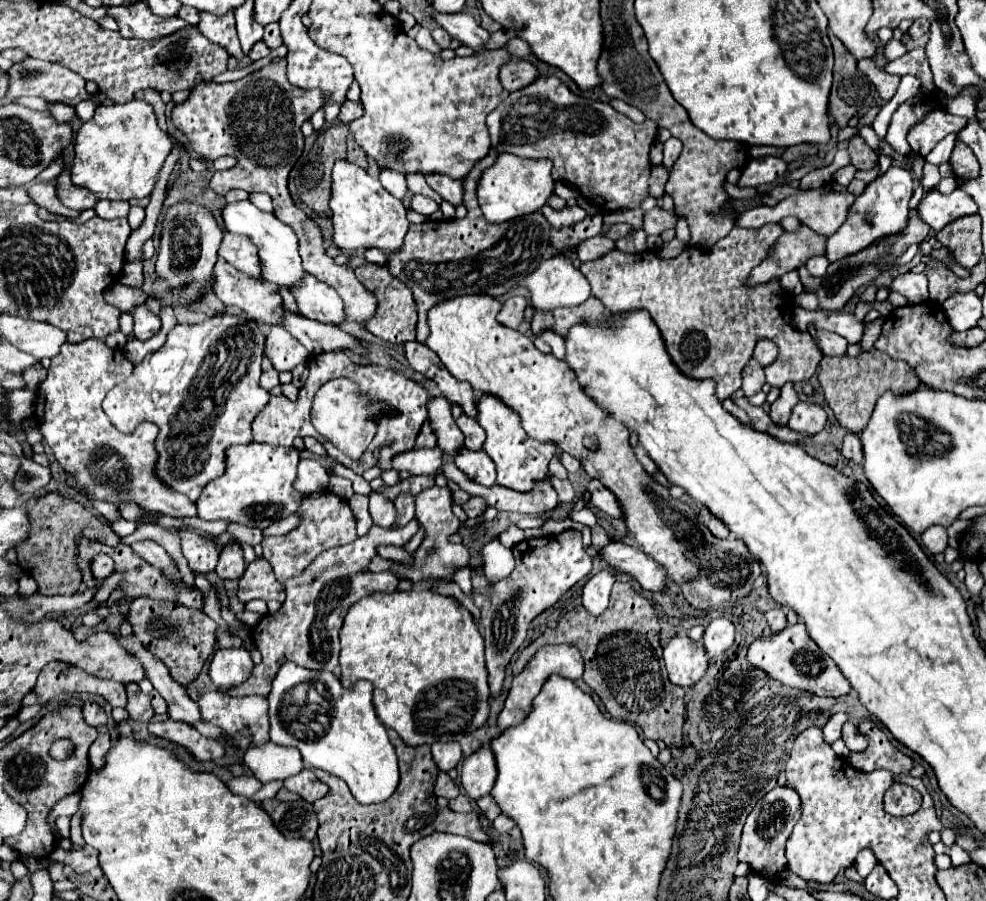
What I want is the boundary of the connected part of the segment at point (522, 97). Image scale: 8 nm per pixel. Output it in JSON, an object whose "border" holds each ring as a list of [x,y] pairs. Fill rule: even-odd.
{"border":[[[540,76],[530,86],[512,92],[508,100],[494,108],[494,112],[486,118],[486,126],[490,132],[492,146],[498,152],[510,152],[520,158],[552,160],[554,180],[576,186],[580,196],[592,202],[602,212],[612,212],[620,208],[640,208],[640,204],[648,196],[648,180],[652,170],[648,152],[658,134],[656,122],[644,120],[642,124],[636,124],[628,116],[616,112],[606,102],[572,94],[568,86],[554,76]]]}

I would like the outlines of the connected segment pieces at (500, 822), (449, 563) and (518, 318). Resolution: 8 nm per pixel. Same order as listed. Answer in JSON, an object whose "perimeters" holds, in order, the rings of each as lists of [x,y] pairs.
{"perimeters":[[[[500,814],[500,816],[492,822],[492,826],[496,828],[496,832],[498,832],[498,834],[506,834],[506,832],[510,832],[510,830],[514,828],[514,820],[510,820],[508,816]]],[[[438,484],[422,490],[418,496],[416,496],[416,518],[420,522],[420,526],[426,530],[426,538],[422,542],[422,546],[414,552],[414,564],[412,566],[406,566],[406,564],[400,564],[396,566],[396,562],[392,560],[384,560],[384,558],[376,558],[372,560],[370,568],[374,572],[378,570],[396,570],[396,576],[398,578],[412,578],[414,582],[420,582],[424,578],[452,578],[452,572],[460,566],[468,566],[468,558],[470,558],[470,552],[466,546],[462,544],[450,544],[448,542],[448,536],[454,534],[460,526],[460,520],[452,514],[452,492],[450,488],[440,488]]],[[[510,296],[504,302],[504,306],[502,306],[500,314],[498,314],[498,322],[504,324],[504,326],[508,326],[508,328],[518,328],[520,322],[522,322],[522,318],[524,318],[526,304],[528,302],[522,296]]]]}

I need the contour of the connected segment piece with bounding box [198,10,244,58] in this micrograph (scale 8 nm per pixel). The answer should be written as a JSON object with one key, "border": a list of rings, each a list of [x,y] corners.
{"border":[[[200,12],[200,22],[198,22],[200,32],[208,36],[208,40],[224,46],[232,56],[242,58],[244,54],[240,52],[240,42],[236,36],[236,26],[234,26],[234,12],[226,12],[224,16],[216,16],[210,12]]]}

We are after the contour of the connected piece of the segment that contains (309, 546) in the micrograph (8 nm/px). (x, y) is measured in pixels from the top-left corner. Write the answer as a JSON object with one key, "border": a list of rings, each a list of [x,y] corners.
{"border":[[[324,490],[306,496],[294,514],[300,516],[300,524],[294,530],[290,530],[284,536],[268,536],[262,540],[262,548],[264,548],[262,558],[270,562],[276,580],[280,580],[280,584],[286,584],[286,580],[292,576],[300,576],[324,550],[350,544],[352,540],[358,538],[356,518],[350,510],[348,500],[342,500],[334,492]]]}

